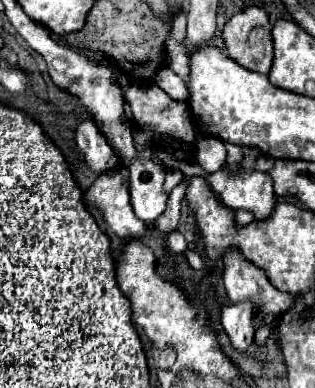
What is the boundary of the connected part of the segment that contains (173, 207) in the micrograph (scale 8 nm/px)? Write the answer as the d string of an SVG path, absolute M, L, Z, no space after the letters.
M183 181L169 194L165 211L155 221L155 226L162 232L168 233L176 230L181 215L181 202L185 196L187 186L188 182Z

